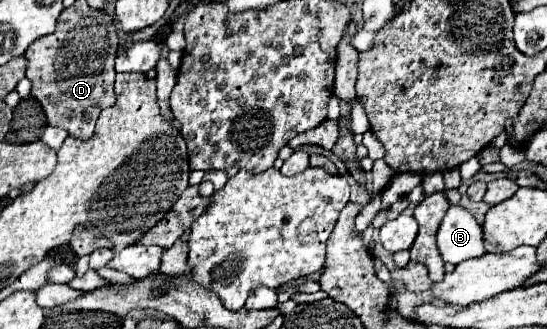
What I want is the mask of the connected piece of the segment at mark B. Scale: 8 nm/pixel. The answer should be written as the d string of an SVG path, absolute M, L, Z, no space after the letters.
M451 205L447 215L441 221L437 231L437 247L445 259L445 263L459 265L461 261L483 257L483 227L475 221L475 217L463 209Z

